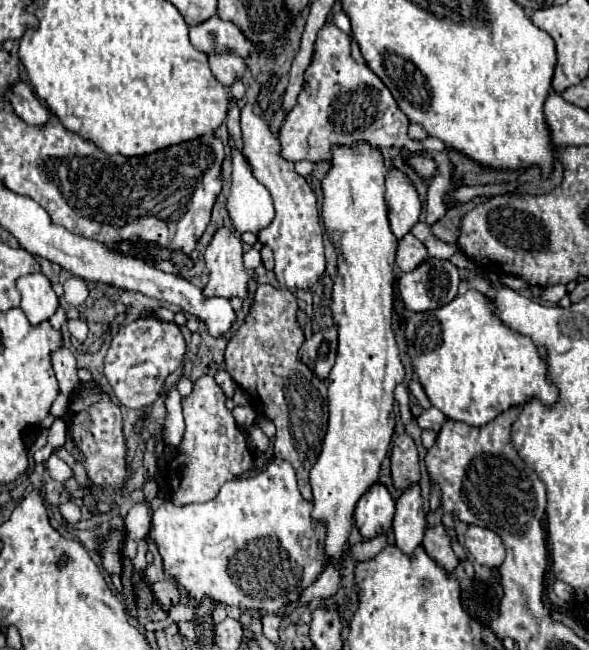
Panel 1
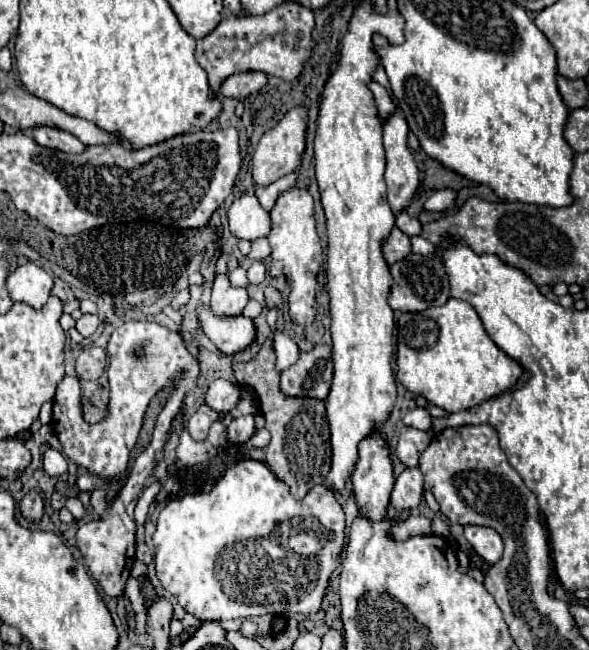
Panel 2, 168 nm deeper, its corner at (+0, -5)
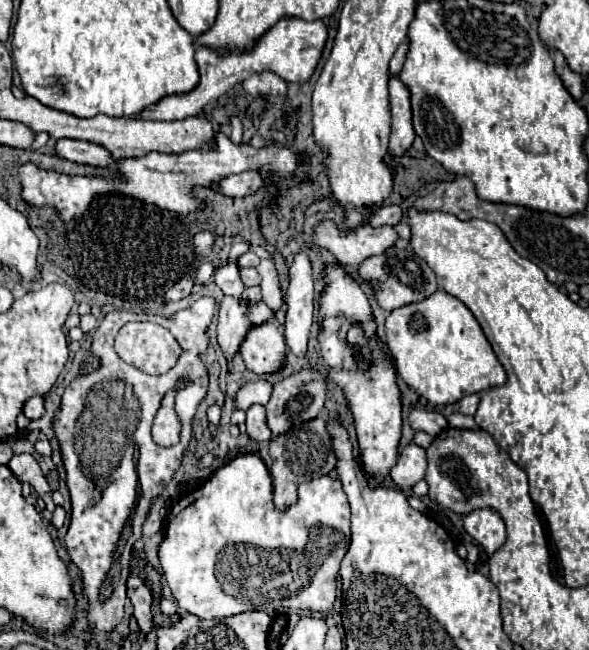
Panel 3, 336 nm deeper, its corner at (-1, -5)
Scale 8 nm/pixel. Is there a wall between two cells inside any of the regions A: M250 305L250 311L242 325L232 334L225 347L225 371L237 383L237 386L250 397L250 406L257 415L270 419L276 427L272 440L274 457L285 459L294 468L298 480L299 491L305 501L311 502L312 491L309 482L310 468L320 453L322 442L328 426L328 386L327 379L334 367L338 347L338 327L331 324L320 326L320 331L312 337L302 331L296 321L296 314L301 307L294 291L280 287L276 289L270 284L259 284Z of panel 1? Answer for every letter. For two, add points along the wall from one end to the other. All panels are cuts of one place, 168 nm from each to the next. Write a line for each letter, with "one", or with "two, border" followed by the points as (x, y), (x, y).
A: two, border (307, 336), (299, 346), (298, 355), (325, 381)

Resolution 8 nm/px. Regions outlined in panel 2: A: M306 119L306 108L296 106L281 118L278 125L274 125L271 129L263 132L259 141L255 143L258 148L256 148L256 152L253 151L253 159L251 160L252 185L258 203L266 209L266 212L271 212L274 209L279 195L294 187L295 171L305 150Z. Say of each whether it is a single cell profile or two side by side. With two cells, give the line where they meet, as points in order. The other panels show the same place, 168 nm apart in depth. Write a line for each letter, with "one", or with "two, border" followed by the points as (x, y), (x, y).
A: two, border (294, 171), (292, 170), (278, 177), (267, 185), (256, 185), (254, 187)

